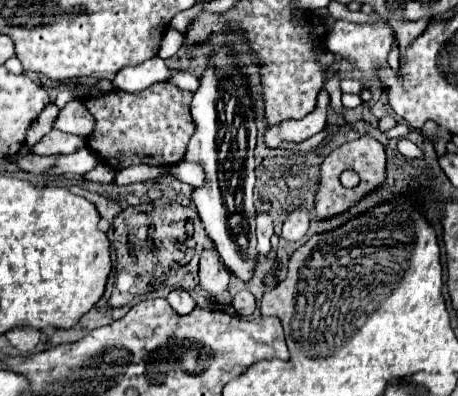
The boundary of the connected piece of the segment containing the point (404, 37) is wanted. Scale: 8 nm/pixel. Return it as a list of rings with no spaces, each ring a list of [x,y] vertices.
[[[393,16],[389,18],[387,22],[393,26],[393,30],[395,30],[395,34],[397,34],[399,48],[401,48],[401,56],[403,56],[403,54],[405,54],[405,48],[409,46],[409,42],[411,42],[413,38],[417,38],[417,34],[421,34],[423,28],[427,28],[427,24],[431,22],[431,18],[421,18],[421,20],[411,22],[411,20],[398,19],[396,16]]]

